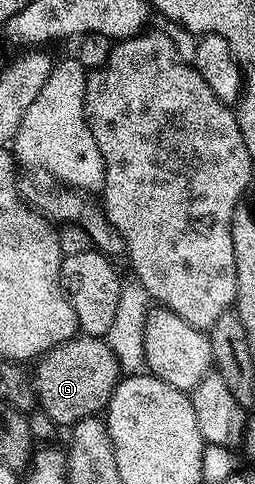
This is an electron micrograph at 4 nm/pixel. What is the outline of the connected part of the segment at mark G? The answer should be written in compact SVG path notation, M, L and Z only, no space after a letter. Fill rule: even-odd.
M78 334L46 352L35 367L31 379L37 392L37 408L58 426L72 426L83 418L104 413L119 379L109 343L100 336Z

